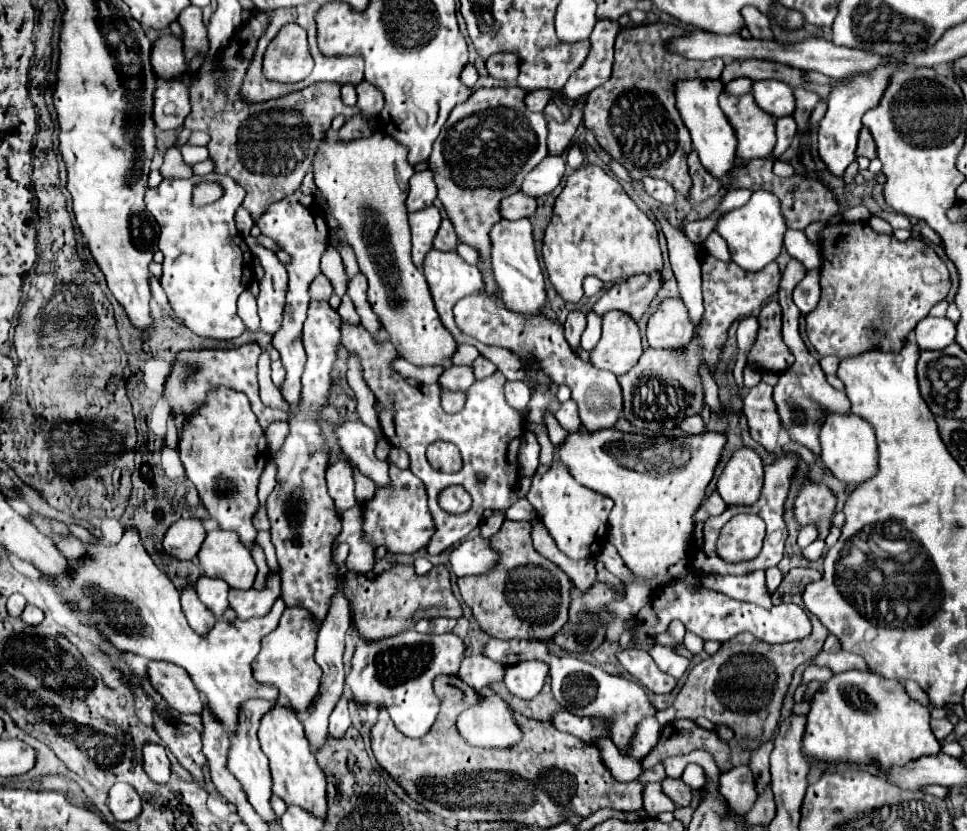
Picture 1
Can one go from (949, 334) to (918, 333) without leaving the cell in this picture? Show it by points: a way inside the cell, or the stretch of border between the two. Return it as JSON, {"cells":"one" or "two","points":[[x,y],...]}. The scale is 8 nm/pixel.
{"cells":"one","points":[[919,334]]}

